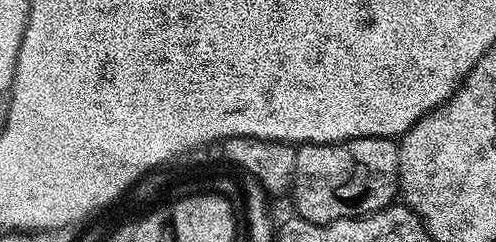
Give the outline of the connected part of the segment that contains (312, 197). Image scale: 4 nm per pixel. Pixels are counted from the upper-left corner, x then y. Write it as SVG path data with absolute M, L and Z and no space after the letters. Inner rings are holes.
M365 136L355 140L342 140L338 144L303 144L294 154L294 208L299 217L313 224L331 224L353 216L370 216L391 207L399 195L398 140L384 136Z

